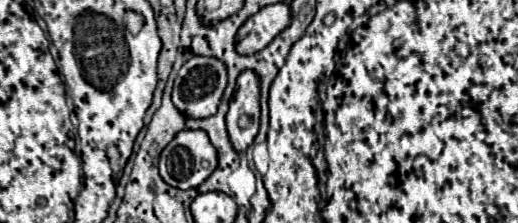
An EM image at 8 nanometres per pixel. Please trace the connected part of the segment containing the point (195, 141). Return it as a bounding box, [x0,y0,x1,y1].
[159,131,217,189]

